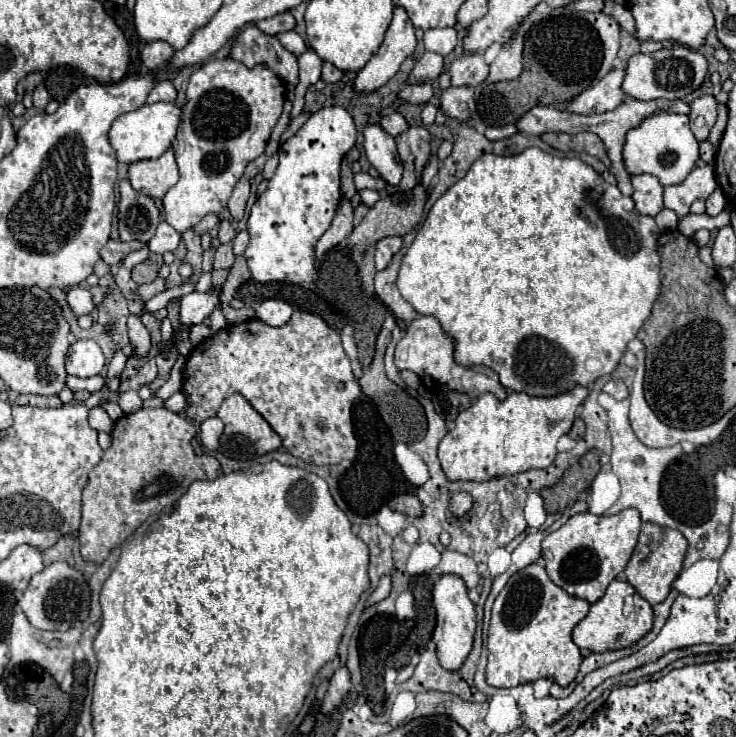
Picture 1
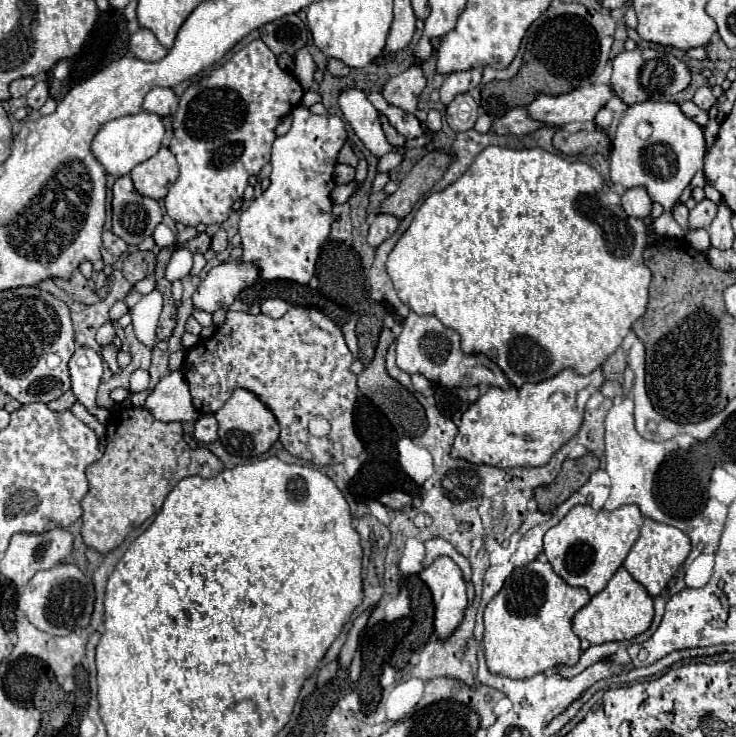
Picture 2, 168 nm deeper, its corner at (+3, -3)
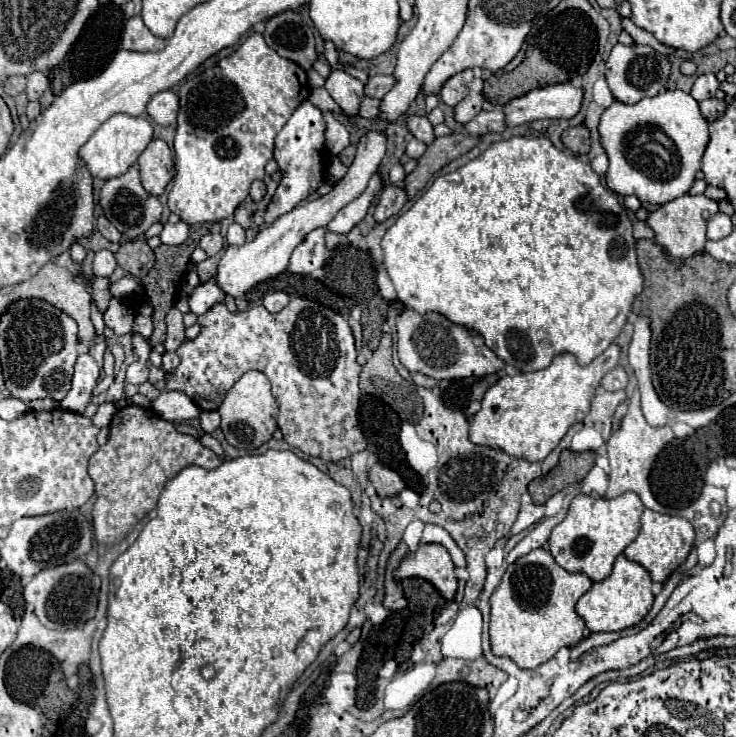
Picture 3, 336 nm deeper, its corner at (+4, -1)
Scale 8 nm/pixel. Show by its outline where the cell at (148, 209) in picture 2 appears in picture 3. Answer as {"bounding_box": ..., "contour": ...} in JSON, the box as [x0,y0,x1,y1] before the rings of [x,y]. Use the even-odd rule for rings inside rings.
{"bounding_box":[100,165,162,239],"contour":[[[132,165],[124,175],[108,179],[100,191],[100,205],[104,207],[104,215],[106,219],[124,235],[130,239],[138,239],[140,235],[144,235],[144,231],[160,221],[162,215],[162,203],[158,201],[158,197],[150,195],[144,191],[142,183],[140,183],[140,173],[138,167]]]}

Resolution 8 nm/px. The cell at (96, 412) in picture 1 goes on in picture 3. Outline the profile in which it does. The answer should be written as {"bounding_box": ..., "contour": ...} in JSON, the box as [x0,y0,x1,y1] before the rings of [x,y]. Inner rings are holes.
{"bounding_box":[60,353,100,413],"contour":[[[80,353],[74,365],[72,387],[68,395],[60,401],[60,407],[74,413],[84,413],[86,405],[92,399],[92,389],[96,387],[98,377],[100,377],[100,367],[96,365],[94,357],[90,353]]]}

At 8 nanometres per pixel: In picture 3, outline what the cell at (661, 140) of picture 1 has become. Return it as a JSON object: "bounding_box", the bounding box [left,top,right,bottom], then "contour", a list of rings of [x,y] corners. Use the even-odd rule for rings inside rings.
{"bounding_box":[600,89,708,205],"contour":[[[674,89],[674,91],[662,91],[656,97],[644,97],[636,105],[626,105],[620,101],[614,101],[600,119],[600,137],[602,147],[608,153],[610,167],[606,173],[608,187],[618,195],[636,195],[642,203],[652,205],[664,205],[680,195],[684,195],[692,183],[694,175],[700,171],[700,159],[708,145],[708,123],[700,115],[698,103],[692,95]]]}

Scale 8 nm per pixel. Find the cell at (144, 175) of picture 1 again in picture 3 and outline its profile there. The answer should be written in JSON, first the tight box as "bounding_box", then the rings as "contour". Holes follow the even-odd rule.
{"bounding_box":[138,139,174,195],"contour":[[[152,139],[138,159],[142,187],[150,195],[162,195],[174,177],[174,157],[166,141]]]}

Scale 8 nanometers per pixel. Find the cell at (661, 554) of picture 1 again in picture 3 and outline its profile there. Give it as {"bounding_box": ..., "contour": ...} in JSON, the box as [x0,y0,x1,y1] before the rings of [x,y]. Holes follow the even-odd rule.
{"bounding_box":[624,509,694,583],"contour":[[[646,509],[642,513],[640,535],[624,549],[624,557],[628,561],[642,565],[650,573],[654,583],[664,583],[686,561],[692,545],[694,545],[694,529],[690,521],[686,521],[684,517],[670,517]]]}

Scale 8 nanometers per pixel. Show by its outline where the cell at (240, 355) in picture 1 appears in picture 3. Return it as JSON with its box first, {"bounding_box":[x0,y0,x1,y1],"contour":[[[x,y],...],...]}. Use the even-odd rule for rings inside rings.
{"bounding_box":[166,297,368,461],"contour":[[[296,297],[280,313],[268,313],[262,305],[244,313],[230,313],[224,303],[216,303],[210,311],[198,317],[198,323],[202,325],[200,335],[192,341],[182,343],[176,351],[182,361],[174,375],[168,377],[166,389],[186,393],[202,411],[214,411],[220,407],[228,389],[246,371],[256,369],[270,379],[272,395],[280,407],[278,429],[282,431],[284,441],[290,447],[328,461],[342,461],[366,449],[368,443],[358,427],[358,375],[362,367],[356,363],[354,337],[342,315],[320,303],[314,305],[308,299]]]}

